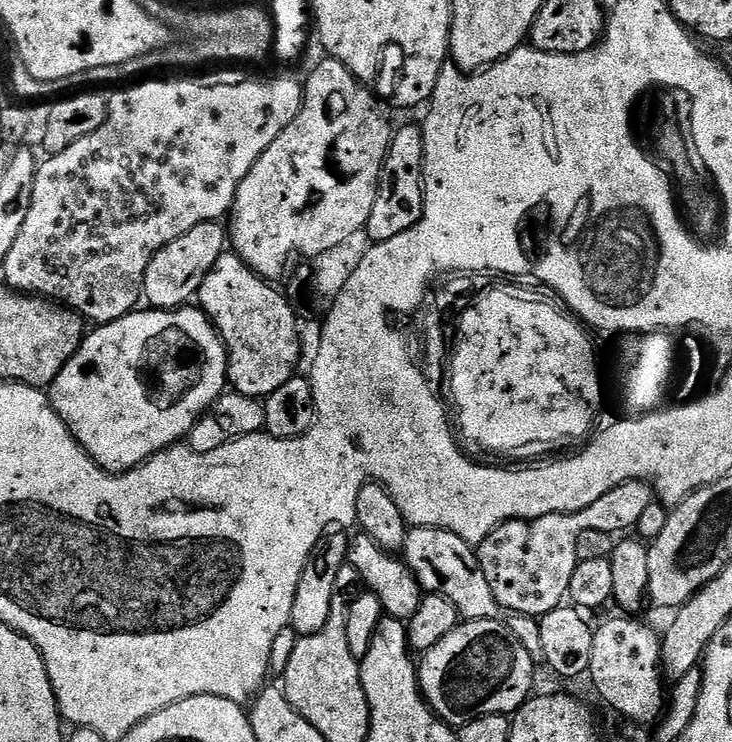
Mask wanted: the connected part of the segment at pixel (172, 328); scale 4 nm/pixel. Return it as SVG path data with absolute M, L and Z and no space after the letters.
M181 306L178 308L152 308L147 310L148 312L140 311L127 312L114 322L93 327L85 335L78 351L69 358L66 366L62 366L62 370L56 375L55 382L50 386L52 408L58 414L58 418L62 418L62 422L68 427L69 434L76 439L76 443L83 448L84 453L98 467L113 474L129 472L132 468L137 468L139 464L147 462L150 457L165 452L167 448L179 445L191 434L192 427L198 423L200 416L204 415L211 405L225 394L228 384L228 354L224 349L224 343L216 335L216 328L208 319L208 315L200 311L199 307Z

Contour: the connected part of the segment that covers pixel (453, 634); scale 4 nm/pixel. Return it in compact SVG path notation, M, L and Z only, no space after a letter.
M465 620L457 623L456 628L450 630L450 634L446 634L446 638L442 638L442 642L438 642L438 646L434 646L419 657L418 679L420 681L420 694L428 701L433 712L449 726L459 726L470 722L474 718L482 718L486 714L498 714L499 716L511 717L533 695L532 660L534 660L533 653L527 652L522 645L512 637L512 631L509 630L507 623L499 620Z

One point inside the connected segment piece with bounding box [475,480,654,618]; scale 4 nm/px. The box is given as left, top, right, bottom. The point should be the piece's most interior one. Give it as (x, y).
(528, 563)

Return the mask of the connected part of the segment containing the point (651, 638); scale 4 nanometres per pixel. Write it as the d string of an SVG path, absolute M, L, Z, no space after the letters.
M636 618L620 619L624 620L608 620L600 629L597 627L593 631L587 675L592 676L597 694L618 715L636 724L652 726L666 707L666 684L660 667L661 637L654 629L639 624Z

